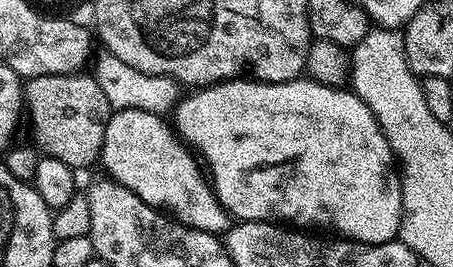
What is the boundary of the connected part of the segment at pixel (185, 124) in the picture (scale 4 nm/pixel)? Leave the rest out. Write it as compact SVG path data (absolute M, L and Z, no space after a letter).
M239 78L224 80L220 84L208 84L191 92L194 92L191 96L183 95L174 105L172 117L174 116L175 125L173 124L173 127L176 132L176 127L178 127L177 135L204 161L205 171L212 181L214 197L222 204L222 209L229 212L235 221L281 222L283 225L293 226L298 230L327 228L330 231L327 233L337 234L339 237L355 240L361 244L387 244L389 240L399 235L402 227L402 178L396 167L394 152L388 146L388 138L384 138L384 130L380 122L372 114L372 110L364 106L364 102L355 92L345 87L333 88L317 84L309 78L299 78L279 84L263 84L261 80Z

